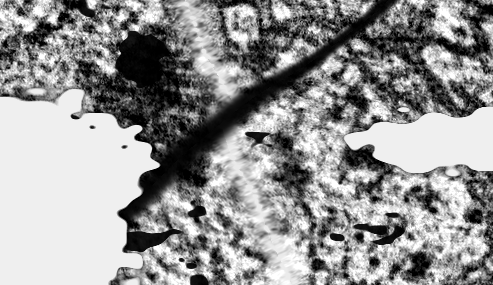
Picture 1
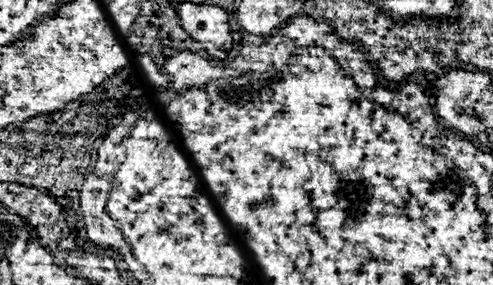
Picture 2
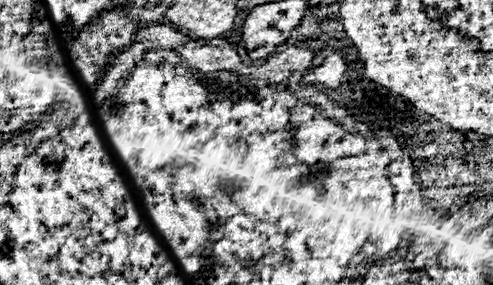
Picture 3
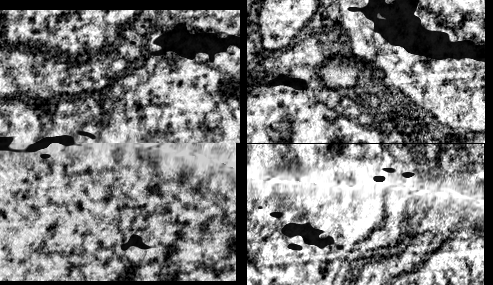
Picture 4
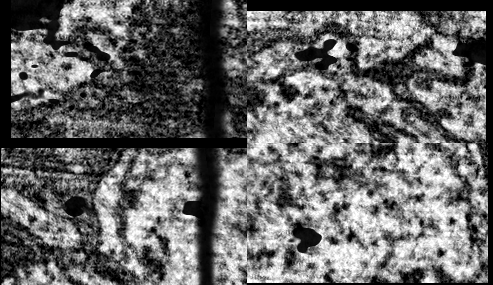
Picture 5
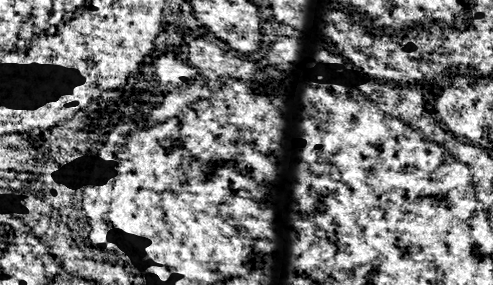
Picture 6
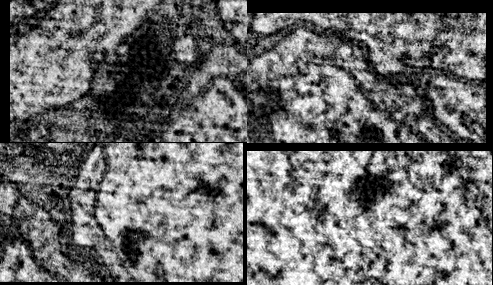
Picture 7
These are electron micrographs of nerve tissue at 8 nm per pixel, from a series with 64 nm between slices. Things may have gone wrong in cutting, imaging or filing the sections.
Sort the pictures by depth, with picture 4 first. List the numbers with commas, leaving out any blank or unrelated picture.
4, 6, 3, 2, 7, 1, 5

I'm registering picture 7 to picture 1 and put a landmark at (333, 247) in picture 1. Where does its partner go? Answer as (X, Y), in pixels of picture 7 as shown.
(344, 273)

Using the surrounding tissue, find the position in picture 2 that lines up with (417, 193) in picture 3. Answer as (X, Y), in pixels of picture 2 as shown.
(86, 178)

